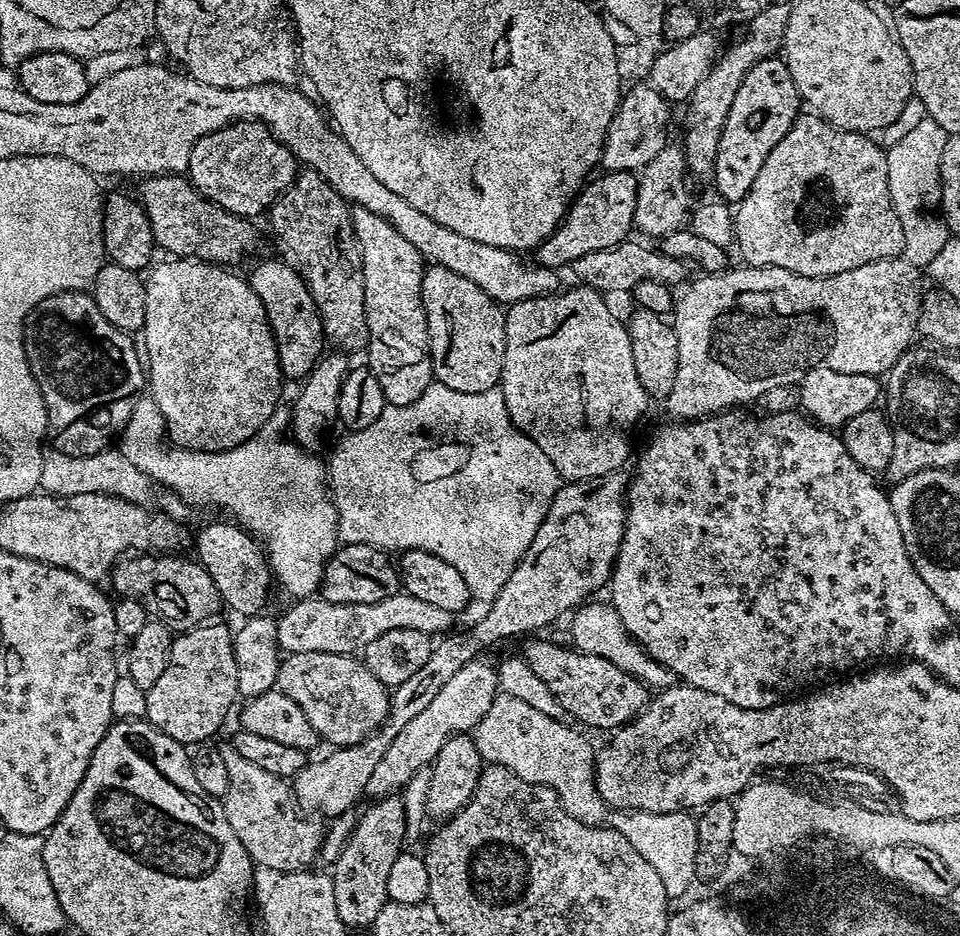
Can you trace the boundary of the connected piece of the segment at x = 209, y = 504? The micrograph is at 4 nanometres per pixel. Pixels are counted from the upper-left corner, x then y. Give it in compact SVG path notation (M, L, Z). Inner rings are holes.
M150 398L137 401L136 411L128 420L126 437L128 448L126 454L130 462L138 466L138 470L149 473L157 485L169 492L176 492L184 499L185 504L195 506L201 504L204 508L224 508L225 517L234 518L235 523L243 526L253 536L262 541L266 549L272 575L292 598L311 597L319 589L320 580L324 576L324 567L338 547L338 529L336 526L336 505L330 499L326 487L326 464L318 457L311 456L311 451L305 450L289 438L290 412L284 406L277 407L274 415L269 418L246 442L225 452L203 452L180 448L168 438L167 431L162 430L162 421L158 406Z

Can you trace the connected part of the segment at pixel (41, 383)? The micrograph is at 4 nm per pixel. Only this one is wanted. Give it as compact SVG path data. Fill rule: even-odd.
M87 291L58 292L38 302L24 322L24 349L28 369L44 399L48 424L64 428L88 404L100 404L100 400L112 400L124 392L139 393L146 384L146 368L137 341L132 340L129 333L102 318L102 310ZM48 348L56 352L49 360Z

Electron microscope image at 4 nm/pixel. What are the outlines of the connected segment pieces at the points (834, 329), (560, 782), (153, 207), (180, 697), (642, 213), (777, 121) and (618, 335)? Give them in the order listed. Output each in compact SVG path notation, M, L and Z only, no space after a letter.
M903 258L894 260L879 260L866 262L866 266L858 266L858 270L846 270L837 276L803 276L781 268L753 268L751 266L729 267L722 272L709 272L697 275L697 280L683 289L684 297L677 299L674 304L674 315L670 323L678 338L678 374L674 378L674 390L670 390L666 407L673 421L687 422L703 420L706 416L715 416L725 410L736 410L739 404L759 401L766 390L783 384L799 385L804 375L815 368L842 370L842 374L870 374L877 378L883 377L894 366L894 362L906 349L913 347L916 338L918 310L920 309L921 271Z
M509 697L503 704L496 701L490 710L486 712L486 718L476 725L474 729L474 739L480 757L488 764L497 764L503 768L508 768L518 774L526 782L533 786L541 784L547 788L553 788L560 796L560 801L574 818L583 820L586 824L593 824L595 828L612 828L615 832L620 832L654 870L658 870L658 878L662 878L662 886L666 886L669 897L684 896L692 888L692 883L698 880L696 871L697 856L700 853L699 830L697 828L697 817L688 812L637 812L635 810L617 810L604 800L598 787L597 779L597 753L592 752L592 744L580 732L575 732L563 720L555 720L547 717L539 710L534 710L534 706L529 706L526 702Z
M165 174L149 176L139 181L138 199L150 222L150 230L156 239L157 249L165 248L165 253L176 258L195 258L219 266L234 266L240 264L256 248L256 228L251 219L235 216L222 210L214 202L210 202L198 189L192 187L191 180L180 174Z
M205 622L199 624L196 628L190 629L188 632L179 633L173 639L172 649L170 650L170 662L166 666L165 672L162 674L162 678L158 678L158 682L154 682L154 686L150 686L146 690L146 719L149 724L152 724L158 730L162 730L163 736L169 736L174 738L177 744L183 744L185 746L200 746L208 740L220 727L224 724L224 719L228 716L228 711L232 708L232 703L238 700L238 666L235 664L235 650L233 648L233 629L228 629L224 624L216 624L217 622Z
M669 142L667 146L658 154L658 158L654 158L647 166L640 169L636 185L638 186L638 202L634 206L634 225L637 229L641 228L648 236L659 238L670 234L671 232L679 232L685 227L686 221L690 216L690 207L692 196L688 193L688 180L690 181L690 173L686 162L684 161L684 150L679 143Z
M783 59L759 60L750 70L750 74L742 78L742 86L738 94L734 94L730 114L726 114L726 126L718 142L714 181L716 180L716 188L720 191L721 201L743 200L750 186L754 186L754 178L758 178L758 170L762 170L762 164L766 162L766 158L770 158L774 146L778 146L778 142L786 138L790 126L801 112L800 95Z
M565 287L563 290L553 292L550 296L539 296L538 298L523 300L517 304L507 305L504 313L506 358L498 385L500 393L504 395L506 410L514 422L514 426L518 426L530 439L538 442L538 446L542 446L546 458L550 458L550 462L554 462L554 466L560 471L561 477L568 482L589 480L590 478L605 476L611 472L621 471L625 467L623 464L627 462L628 455L632 452L632 427L647 414L648 404L650 405L650 398L646 394L642 382L638 382L638 370L634 368L634 350L630 342L627 323L623 319L619 320L612 313L611 306L604 301L607 299L601 293L594 291L592 288L575 287L568 289Z

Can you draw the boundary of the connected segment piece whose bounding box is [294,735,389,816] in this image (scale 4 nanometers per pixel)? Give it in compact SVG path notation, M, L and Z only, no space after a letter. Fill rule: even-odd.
M370 736L361 744L335 749L322 760L307 763L294 777L294 791L305 811L312 810L324 816L340 816L346 813L367 793L370 778L388 750L389 739Z

